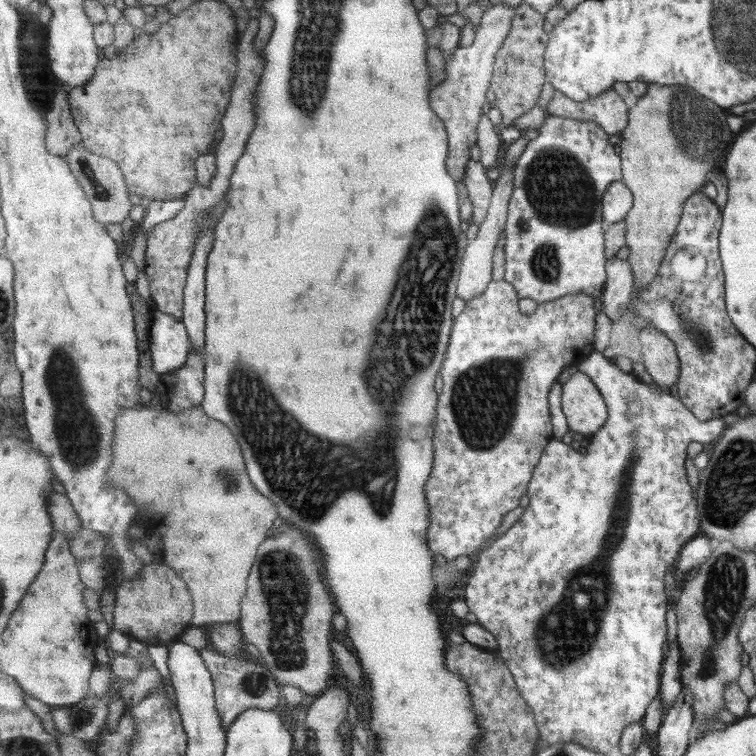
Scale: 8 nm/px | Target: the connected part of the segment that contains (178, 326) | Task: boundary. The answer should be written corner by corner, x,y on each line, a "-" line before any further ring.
158,308
155,311
155,320
151,324
151,352
154,358
154,367
160,376
177,371
187,362
192,342
183,323
171,313
161,312

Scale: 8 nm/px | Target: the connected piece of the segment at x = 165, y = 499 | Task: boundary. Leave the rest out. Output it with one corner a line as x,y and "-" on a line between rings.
142,405
139,409
125,408
118,412
118,418
115,419
115,422
115,462
112,464
110,472
108,472
108,487
125,491
134,500
139,511
147,509
152,512
152,517
148,520
149,525
146,528
149,532
160,534
161,542
163,542
161,560
179,572
179,576
183,577
183,580
186,581
190,588
190,593
194,600
194,615
190,622
191,626
205,627
213,623
239,621
242,615
242,602
248,591
248,578
251,569
256,563
258,550
268,540
268,537
273,534
275,529
273,524
280,516
278,506
273,504
268,496
261,494
259,489
251,484
250,474
245,468
245,460
243,460
243,452
241,452
239,442
235,440
235,436
231,434
231,430
225,426
224,422
207,416
203,406
185,409
180,414
167,410
155,410
147,405

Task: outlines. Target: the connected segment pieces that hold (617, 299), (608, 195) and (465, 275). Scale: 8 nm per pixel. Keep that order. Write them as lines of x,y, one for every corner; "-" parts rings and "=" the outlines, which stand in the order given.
616,256
607,258
604,263
605,286
601,293
601,311
612,322
621,318
625,308
631,305
633,275
627,261
=
621,181
607,185
601,197
601,216
604,225
622,221
632,205
632,194
=
500,168
502,173
494,182
494,193
492,194
492,203
488,210
487,218
483,224
479,225
477,236
471,239
466,247
461,273
459,276
459,299
464,302
473,301
473,299
483,295
489,284
493,281
493,255
496,251
497,242
503,237
503,233
508,219
508,206
512,193
512,168

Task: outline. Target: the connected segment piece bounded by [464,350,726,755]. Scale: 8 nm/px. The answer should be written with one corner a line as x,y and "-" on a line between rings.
591,351
587,356
584,356
578,363
576,363
578,371
588,376
588,379
595,385
595,388
599,391
601,399
606,407
606,419
603,423
603,426
599,428
597,432
594,432
592,435
588,436
589,440
589,450
587,454
577,460
575,466
571,466
574,462
571,461
567,464
567,460
570,459
569,448
565,444
561,444
559,439
550,440
546,444
545,450
541,454
541,459
538,460
537,466
533,470
533,478
529,482
527,487
527,496
529,500
529,506
523,510
523,514
519,516
519,520
511,526
509,532
505,531
505,534
500,535
495,539
494,543
491,543
485,550
483,550
478,555
478,559
474,568
471,568
468,573
467,585
464,590
464,599
468,605
469,611
476,615
477,622
480,625
483,625
489,632
492,632
495,635
495,638
498,640
497,653
506,661
507,666
510,668
511,672
515,672
515,684
519,684
518,692
523,692
523,700
527,704
531,704
531,708
535,708
535,724
539,724
539,738
543,742
547,742
548,745
555,745
556,743
575,743
591,752
597,752
599,754
605,755
613,746
617,745
618,740
620,739
622,730
633,724
634,722
641,722
642,716
644,715
644,710
647,708
647,705
658,696
658,688
660,685
660,670
662,667
662,661
664,660
665,651
663,650
663,644
665,644
665,611
666,611
666,598
663,593
663,578
665,574
674,568
675,559
677,558
679,549
687,543
687,540
693,538
696,534
699,533
699,517
698,512
696,511
696,497
691,492
691,487
687,483
687,477
685,477
685,466
683,465
685,458
685,447
689,442
699,442
699,444
707,444
711,442
713,438
717,438
719,434
723,432
723,429
726,427
722,417
710,418
709,420
697,420
691,412
687,411
687,408
683,407
683,404
677,399
670,396
667,388
660,387
657,384
654,386
645,385
641,380
635,379
631,373
624,373
619,368
615,366
612,360
605,358
600,352

